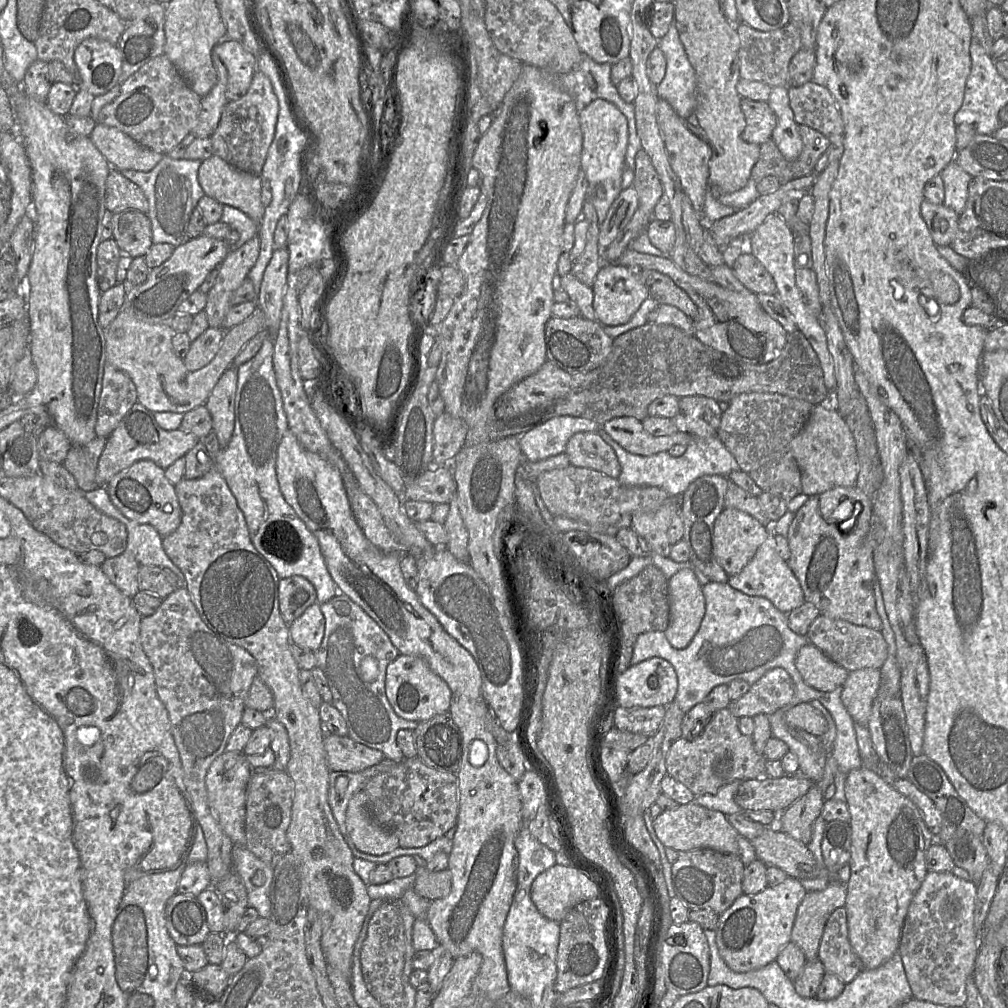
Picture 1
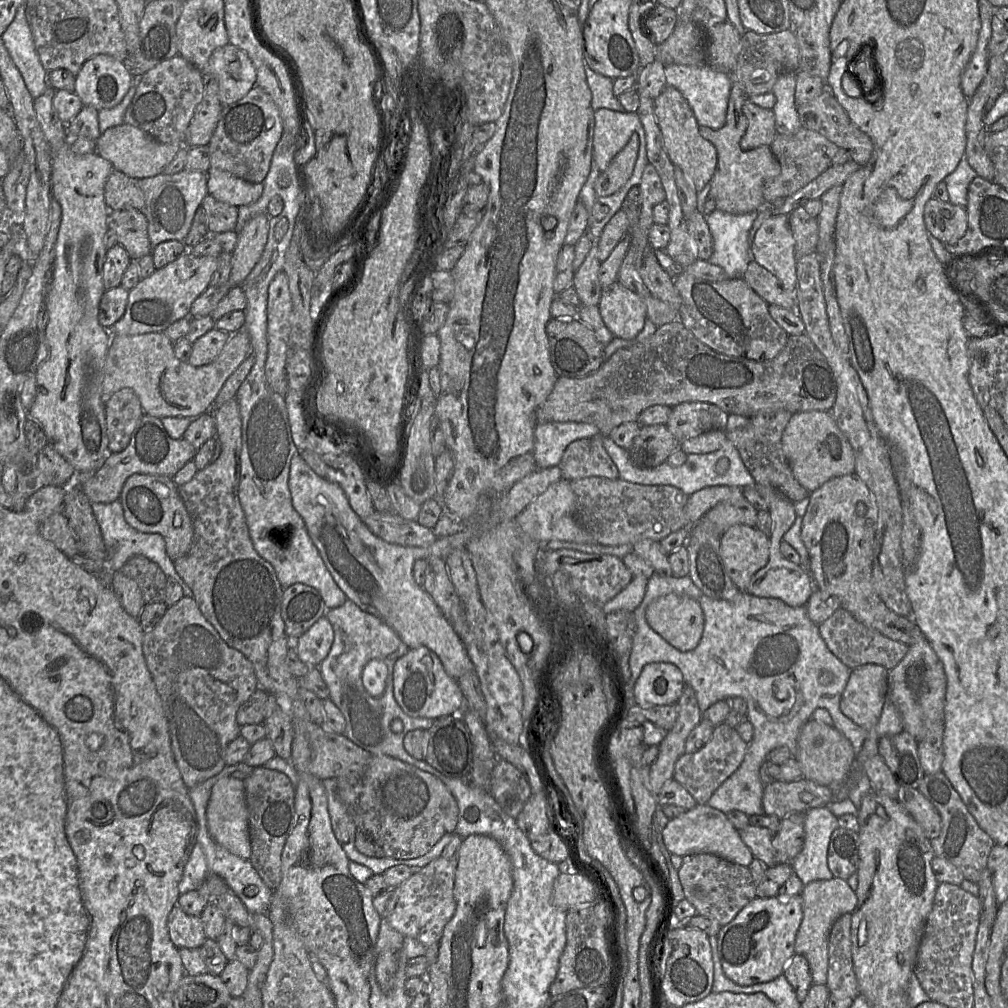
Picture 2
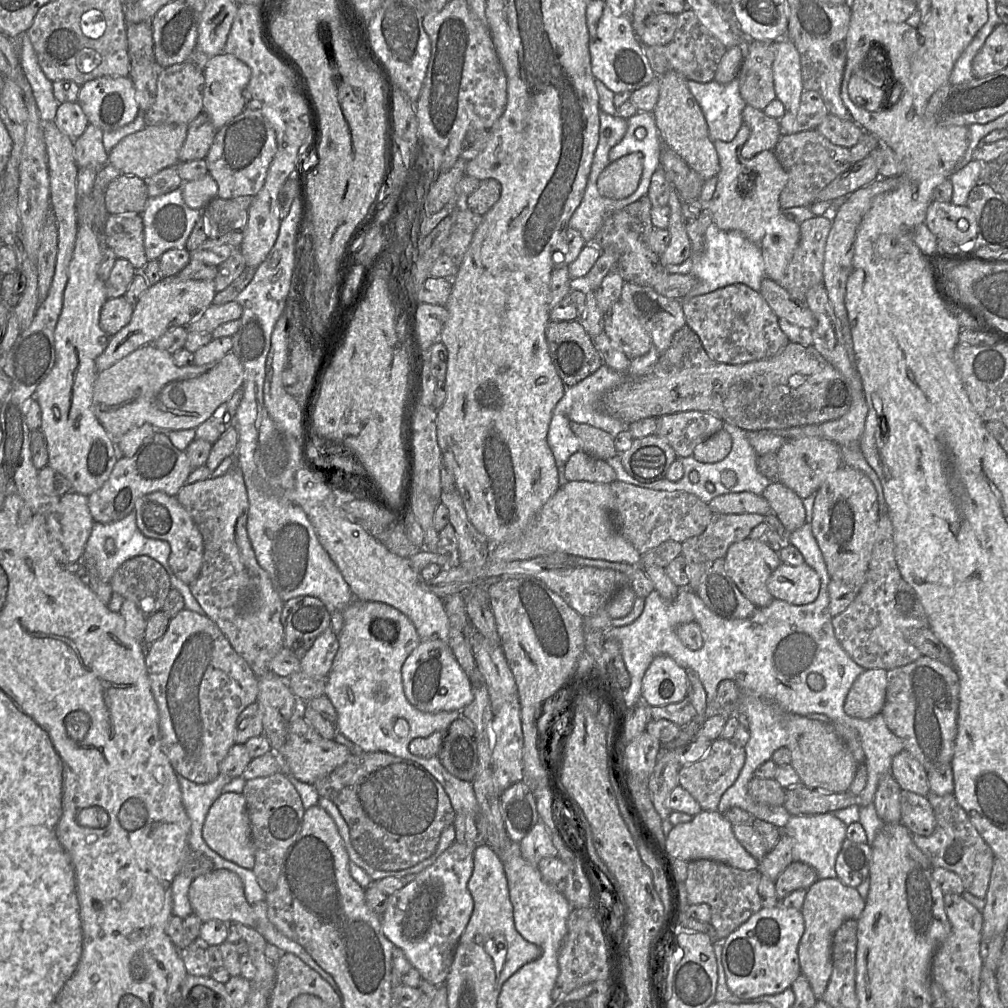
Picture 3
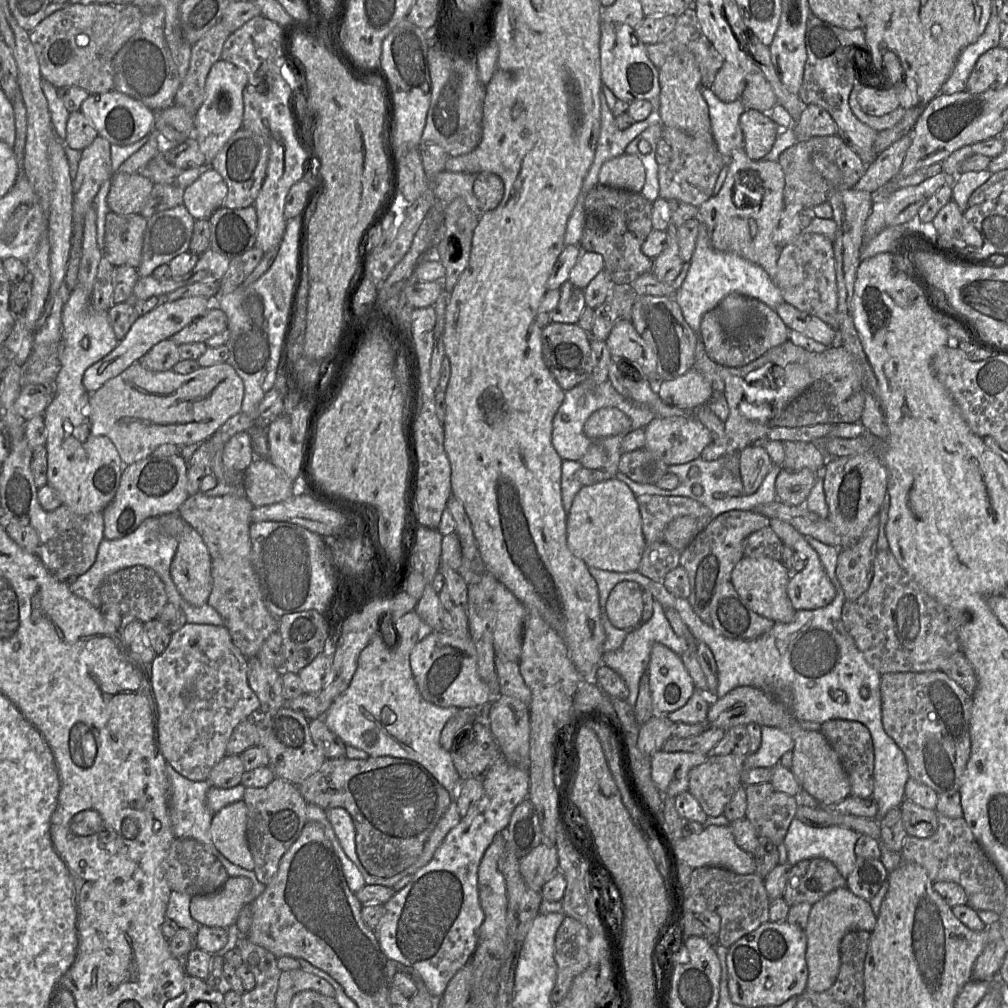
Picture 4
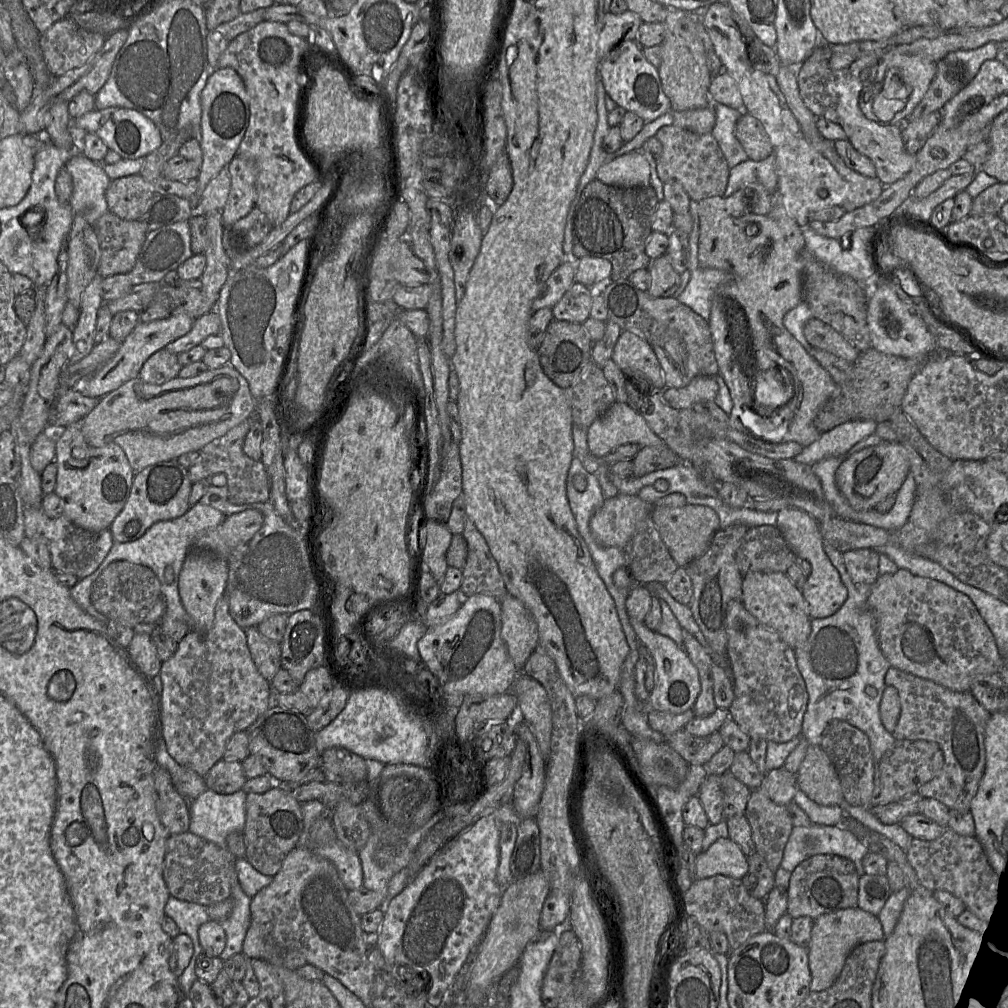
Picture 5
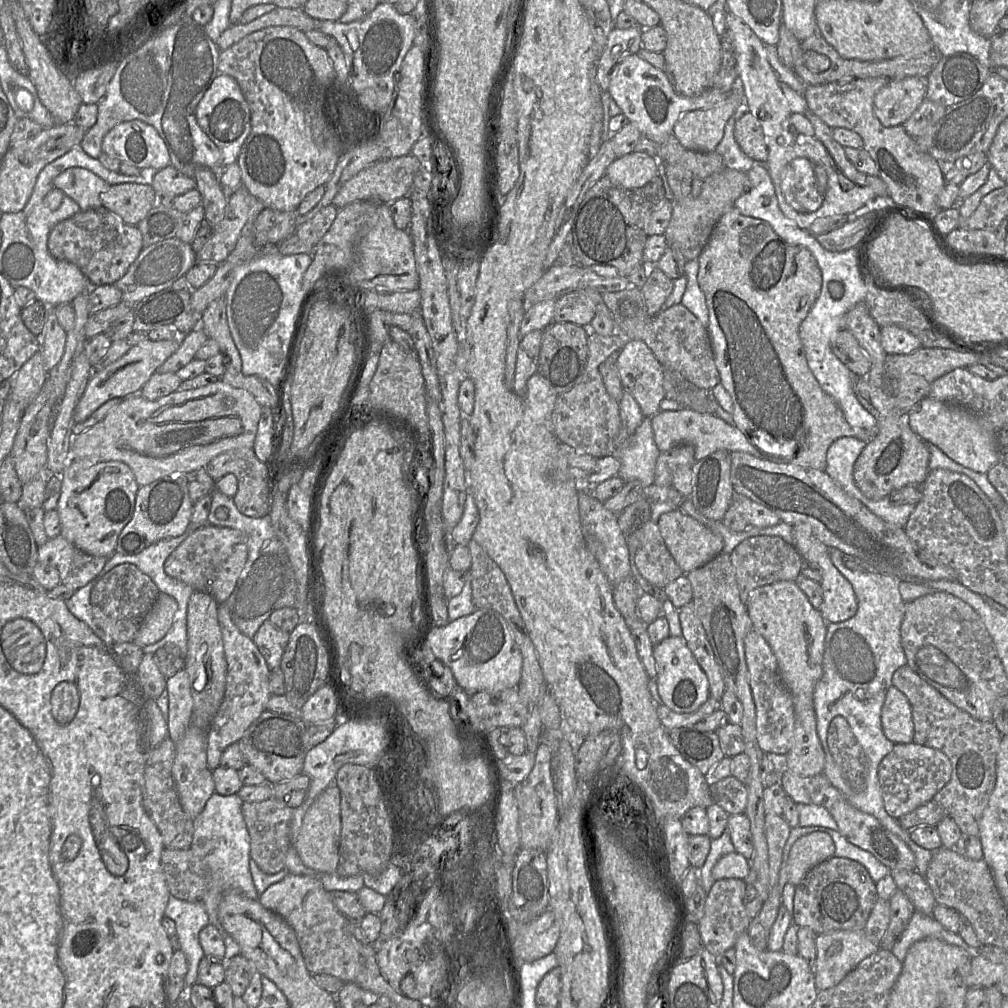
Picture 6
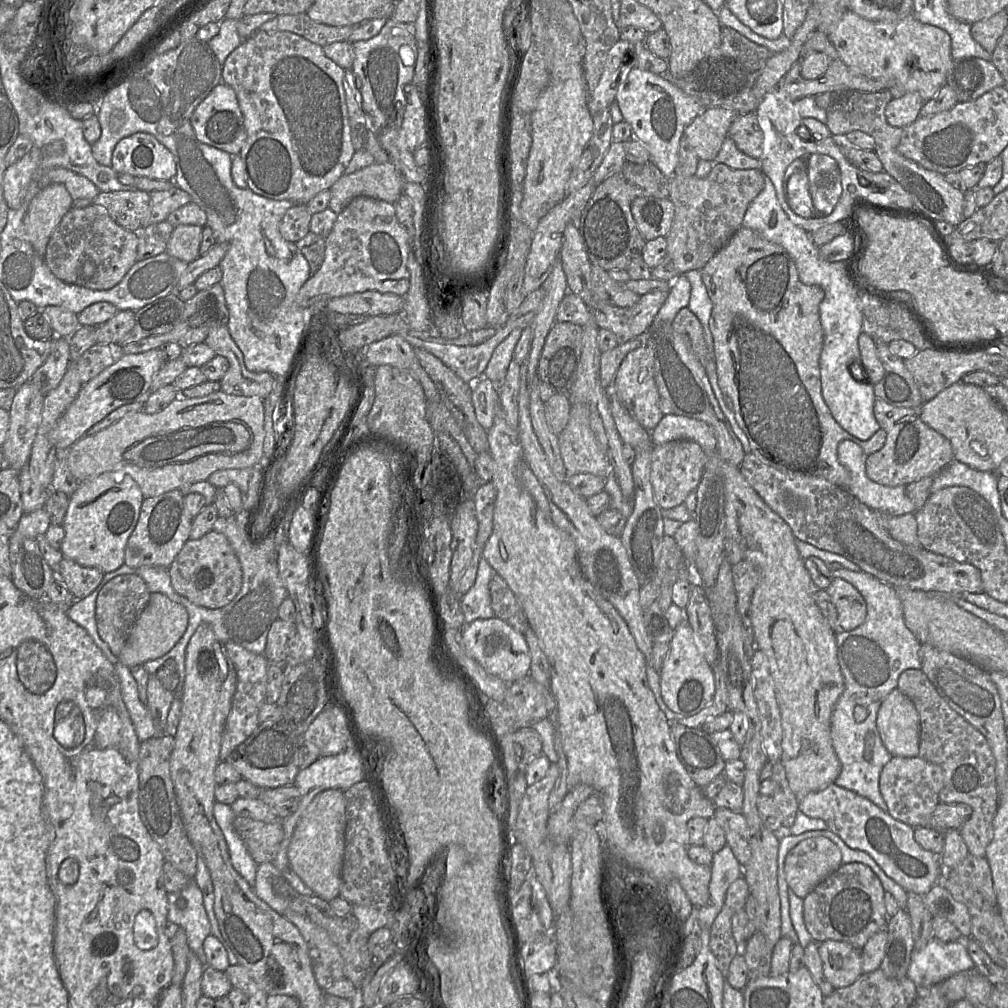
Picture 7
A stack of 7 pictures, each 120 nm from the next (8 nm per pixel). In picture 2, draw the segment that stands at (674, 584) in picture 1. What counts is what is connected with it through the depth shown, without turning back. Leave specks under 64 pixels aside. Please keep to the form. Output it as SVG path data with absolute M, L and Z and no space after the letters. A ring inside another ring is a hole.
M677 594L655 599L646 609L650 627L676 649L694 650L704 630L704 613L697 600Z

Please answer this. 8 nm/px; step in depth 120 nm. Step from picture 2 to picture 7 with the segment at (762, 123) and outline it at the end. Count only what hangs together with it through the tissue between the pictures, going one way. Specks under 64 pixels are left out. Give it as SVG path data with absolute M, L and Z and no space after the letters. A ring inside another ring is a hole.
M755 113L738 114L729 127L727 136L744 154L760 159L763 154L763 131Z

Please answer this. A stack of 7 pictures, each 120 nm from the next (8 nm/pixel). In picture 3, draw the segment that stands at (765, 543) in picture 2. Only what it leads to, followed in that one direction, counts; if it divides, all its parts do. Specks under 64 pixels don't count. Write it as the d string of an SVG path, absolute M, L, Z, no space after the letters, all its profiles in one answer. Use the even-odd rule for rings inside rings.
M748 537L733 543L725 559L727 573L742 594L757 608L770 605L774 597L768 590L767 581L782 563L778 551Z

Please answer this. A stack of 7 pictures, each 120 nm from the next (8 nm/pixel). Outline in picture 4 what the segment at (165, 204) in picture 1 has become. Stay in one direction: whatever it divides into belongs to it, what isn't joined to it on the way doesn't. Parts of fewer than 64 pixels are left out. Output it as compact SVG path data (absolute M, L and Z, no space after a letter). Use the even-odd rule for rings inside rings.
M183 204L147 219L141 262L137 267L140 278L152 275L155 268L189 250L194 222Z

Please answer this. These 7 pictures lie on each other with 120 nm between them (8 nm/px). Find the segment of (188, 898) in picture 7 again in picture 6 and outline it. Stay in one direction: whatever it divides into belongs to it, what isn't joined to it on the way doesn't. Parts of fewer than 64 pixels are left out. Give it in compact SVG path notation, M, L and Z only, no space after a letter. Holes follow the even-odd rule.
M170 894L164 915L175 922L177 943L187 958L185 993L198 982L199 963L205 956L199 942L199 933L209 924L208 914L202 901L187 902Z

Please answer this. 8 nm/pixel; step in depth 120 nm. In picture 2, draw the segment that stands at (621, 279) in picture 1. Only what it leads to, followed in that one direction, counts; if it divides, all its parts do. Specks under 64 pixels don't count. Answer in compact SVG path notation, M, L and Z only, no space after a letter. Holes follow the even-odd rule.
M619 281L602 289L598 308L605 326L624 340L636 339L647 319L645 303Z

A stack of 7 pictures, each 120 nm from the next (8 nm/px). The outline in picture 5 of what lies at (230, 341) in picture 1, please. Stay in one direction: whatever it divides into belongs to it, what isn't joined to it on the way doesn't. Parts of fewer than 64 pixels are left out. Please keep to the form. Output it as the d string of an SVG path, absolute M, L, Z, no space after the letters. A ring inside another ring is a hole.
M228 363L194 377L178 376L160 385L146 383L140 377L132 379L101 397L81 421L81 430L90 446L103 447L110 442L116 443L125 453L134 473L138 473L150 465L176 460L185 453L199 452L214 439L249 419L256 408L257 400L252 396L248 382Z

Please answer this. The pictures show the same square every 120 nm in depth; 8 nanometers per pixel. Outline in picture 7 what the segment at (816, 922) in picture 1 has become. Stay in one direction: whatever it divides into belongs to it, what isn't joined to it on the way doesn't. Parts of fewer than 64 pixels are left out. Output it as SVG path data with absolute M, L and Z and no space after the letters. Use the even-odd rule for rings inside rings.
M826 940L818 943L823 973L835 988L852 985L862 974L862 951L849 943Z

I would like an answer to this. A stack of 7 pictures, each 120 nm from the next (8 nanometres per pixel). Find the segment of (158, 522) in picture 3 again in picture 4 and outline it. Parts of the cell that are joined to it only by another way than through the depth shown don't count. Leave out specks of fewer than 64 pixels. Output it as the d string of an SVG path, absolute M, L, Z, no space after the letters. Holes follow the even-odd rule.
M167 513L158 516L162 532L178 540L177 550L170 565L172 580L184 600L194 606L207 604L213 587L211 575L211 556L200 534L179 513Z

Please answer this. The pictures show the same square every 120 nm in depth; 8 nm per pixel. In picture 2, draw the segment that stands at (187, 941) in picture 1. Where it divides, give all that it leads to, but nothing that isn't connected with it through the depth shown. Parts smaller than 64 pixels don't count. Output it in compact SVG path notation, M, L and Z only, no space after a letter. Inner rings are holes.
M178 903L168 916L167 926L170 939L178 949L200 948L207 938L201 917L188 915Z

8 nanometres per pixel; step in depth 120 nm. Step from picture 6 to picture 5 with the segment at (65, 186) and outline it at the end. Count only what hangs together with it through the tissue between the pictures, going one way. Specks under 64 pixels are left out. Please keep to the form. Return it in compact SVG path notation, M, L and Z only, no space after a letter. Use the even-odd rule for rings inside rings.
M78 152L67 162L65 168L73 183L69 204L75 214L82 215L93 227L108 211L105 194L111 179L99 163Z

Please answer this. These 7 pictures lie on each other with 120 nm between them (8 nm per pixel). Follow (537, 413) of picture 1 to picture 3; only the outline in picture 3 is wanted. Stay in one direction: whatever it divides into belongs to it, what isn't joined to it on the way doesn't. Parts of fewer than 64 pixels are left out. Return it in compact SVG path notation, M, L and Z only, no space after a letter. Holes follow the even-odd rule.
M688 325L674 334L668 349L659 355L657 362L644 375L629 378L631 380L626 380L601 398L603 412L628 425L649 417L701 411L746 431L788 429L836 420L845 415L852 404L847 380L813 345L788 342L779 353L769 358L743 364L725 364L708 356L699 337Z

